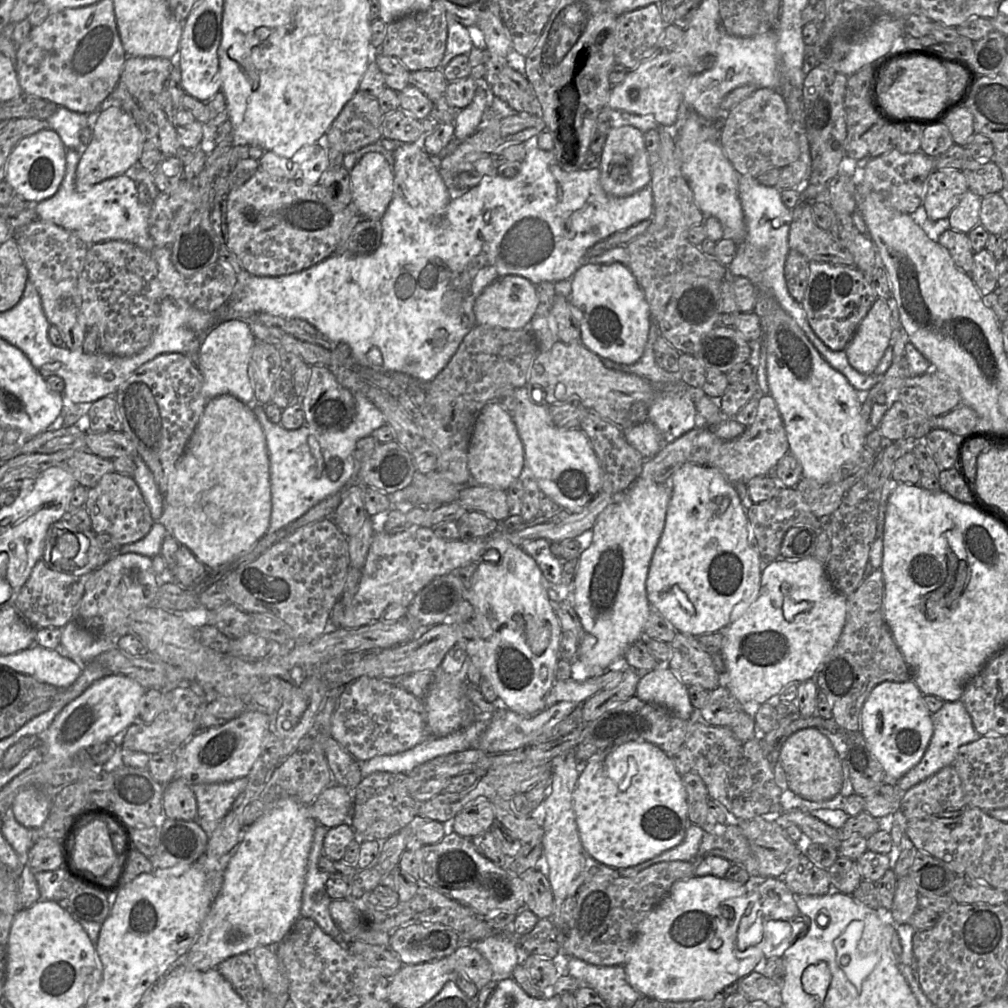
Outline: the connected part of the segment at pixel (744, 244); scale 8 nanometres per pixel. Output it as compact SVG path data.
M740 176L738 190L747 234L745 239L738 244L734 259L728 267L730 276L748 278L759 291L771 292L829 365L844 375L855 390L869 391L881 381L882 375L862 374L849 364L844 350L833 351L829 349L811 328L801 304L788 291L784 267L790 251L788 239L793 209L784 205L781 199L781 191L776 187L761 185L756 178Z

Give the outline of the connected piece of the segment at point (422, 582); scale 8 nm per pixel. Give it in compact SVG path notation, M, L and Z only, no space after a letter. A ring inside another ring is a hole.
M378 521L365 564L361 569L358 591L345 610L340 627L356 629L379 621L385 609L391 604L408 607L416 594L435 578L455 572L468 564L480 562L485 554L484 546L488 540L490 540L489 537L481 537L469 541L461 539L449 541L437 536L433 528L424 526L411 527L396 534L388 534L380 529Z

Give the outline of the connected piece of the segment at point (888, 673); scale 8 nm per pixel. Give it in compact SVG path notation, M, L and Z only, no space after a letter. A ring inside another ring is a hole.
M881 569L873 572L847 597L842 634L814 680L829 699L834 721L846 730L860 730L862 706L872 689L883 681L905 682L912 672L883 616L884 581Z

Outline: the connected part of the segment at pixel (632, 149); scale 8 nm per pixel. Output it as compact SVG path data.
M630 125L612 126L600 155L600 185L614 197L630 196L651 183L651 168L644 137L640 130Z

